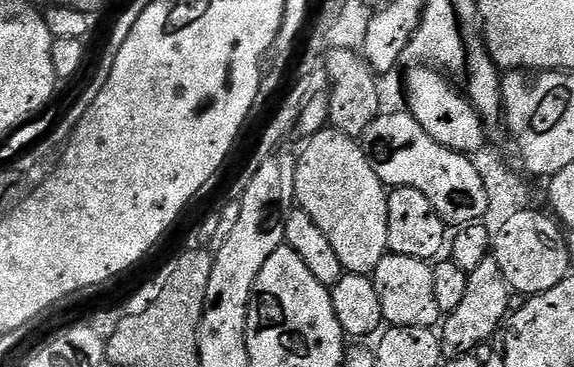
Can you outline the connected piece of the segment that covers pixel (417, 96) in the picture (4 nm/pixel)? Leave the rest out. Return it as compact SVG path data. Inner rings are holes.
M413 65L405 75L405 103L410 115L435 139L439 145L447 145L453 151L474 153L480 150L487 136L481 126L481 118L473 109L473 104L460 90L456 91L448 83L442 72ZM461 94L461 95L460 95Z

